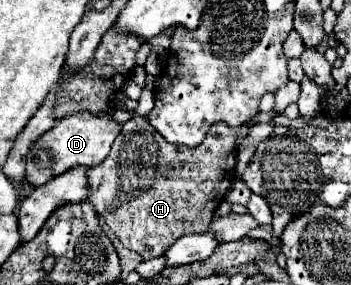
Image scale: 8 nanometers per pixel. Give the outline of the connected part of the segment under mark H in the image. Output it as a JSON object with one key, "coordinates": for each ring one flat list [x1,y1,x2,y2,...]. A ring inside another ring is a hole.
{"coordinates":[[138,118,126,122,124,140,120,132,116,142,112,144,108,158,104,158,102,164,92,166,88,170,88,182,92,188,88,202,96,208,100,216,104,216,104,222,116,232,116,236,126,248,138,252,144,260,150,260,164,254,168,246,172,246,172,242,176,242,178,238,208,230,218,204,224,200,226,192,234,182,236,154,238,154,236,146,238,146,240,128,238,126,232,128,220,122,210,128,210,132,206,134,200,146,174,148,174,144,166,142,164,138,156,138,156,132,142,122,144,120]]}

